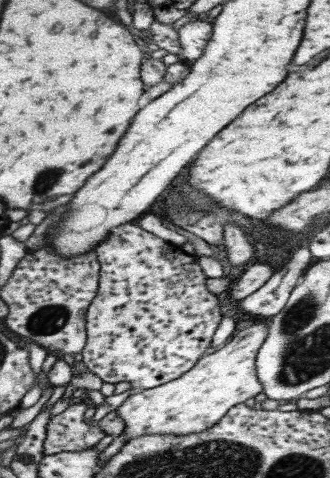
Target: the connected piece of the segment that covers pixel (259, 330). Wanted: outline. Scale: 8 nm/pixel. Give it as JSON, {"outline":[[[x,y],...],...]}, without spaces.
{"outline":[[[266,318],[257,319],[254,324],[244,327],[236,334],[232,335],[221,347],[213,353],[202,355],[190,370],[180,374],[178,378],[170,380],[152,389],[134,391],[115,409],[116,416],[124,422],[124,429],[120,436],[124,434],[124,442],[146,434],[172,434],[172,436],[182,436],[182,434],[194,434],[202,432],[210,426],[214,426],[222,415],[232,406],[238,403],[251,403],[252,398],[262,392],[260,384],[257,382],[254,361],[258,348],[262,341],[266,339],[268,330]]]}

